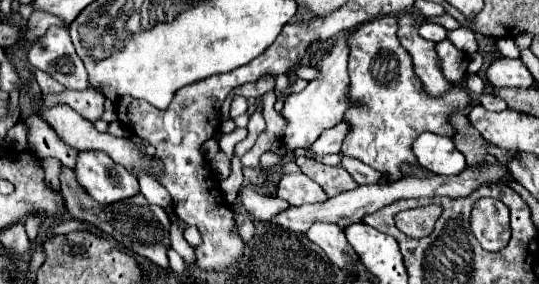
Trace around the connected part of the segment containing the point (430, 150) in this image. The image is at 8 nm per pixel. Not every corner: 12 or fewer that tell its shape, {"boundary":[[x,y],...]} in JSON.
{"boundary":[[426,131],[412,149],[436,175],[458,175],[466,159],[450,137]]}

